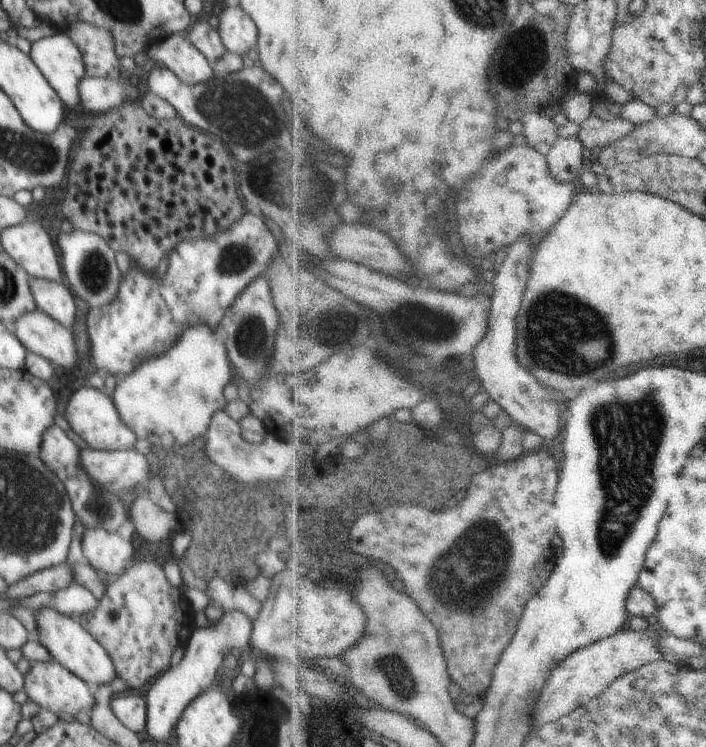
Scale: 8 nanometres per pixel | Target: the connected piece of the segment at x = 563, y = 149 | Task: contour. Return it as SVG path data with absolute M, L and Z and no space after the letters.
M580 134L559 137L548 157L550 170L558 182L577 182L580 185L588 162L587 148Z

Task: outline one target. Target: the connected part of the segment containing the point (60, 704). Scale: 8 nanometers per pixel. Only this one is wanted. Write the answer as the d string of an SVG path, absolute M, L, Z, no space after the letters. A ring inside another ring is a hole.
M42 661L30 664L30 669L24 674L24 686L28 699L36 703L40 708L46 708L52 712L73 718L78 712L90 713L96 704L94 690L84 680L74 676L70 670L62 668L56 661Z

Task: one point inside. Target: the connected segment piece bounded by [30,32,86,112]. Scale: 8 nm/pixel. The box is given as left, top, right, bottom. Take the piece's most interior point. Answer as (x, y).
(56, 56)

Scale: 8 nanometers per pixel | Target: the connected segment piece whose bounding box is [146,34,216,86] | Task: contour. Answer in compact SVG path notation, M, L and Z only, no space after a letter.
M172 34L155 42L147 51L149 58L168 67L182 82L204 84L215 77L211 63L185 34Z

